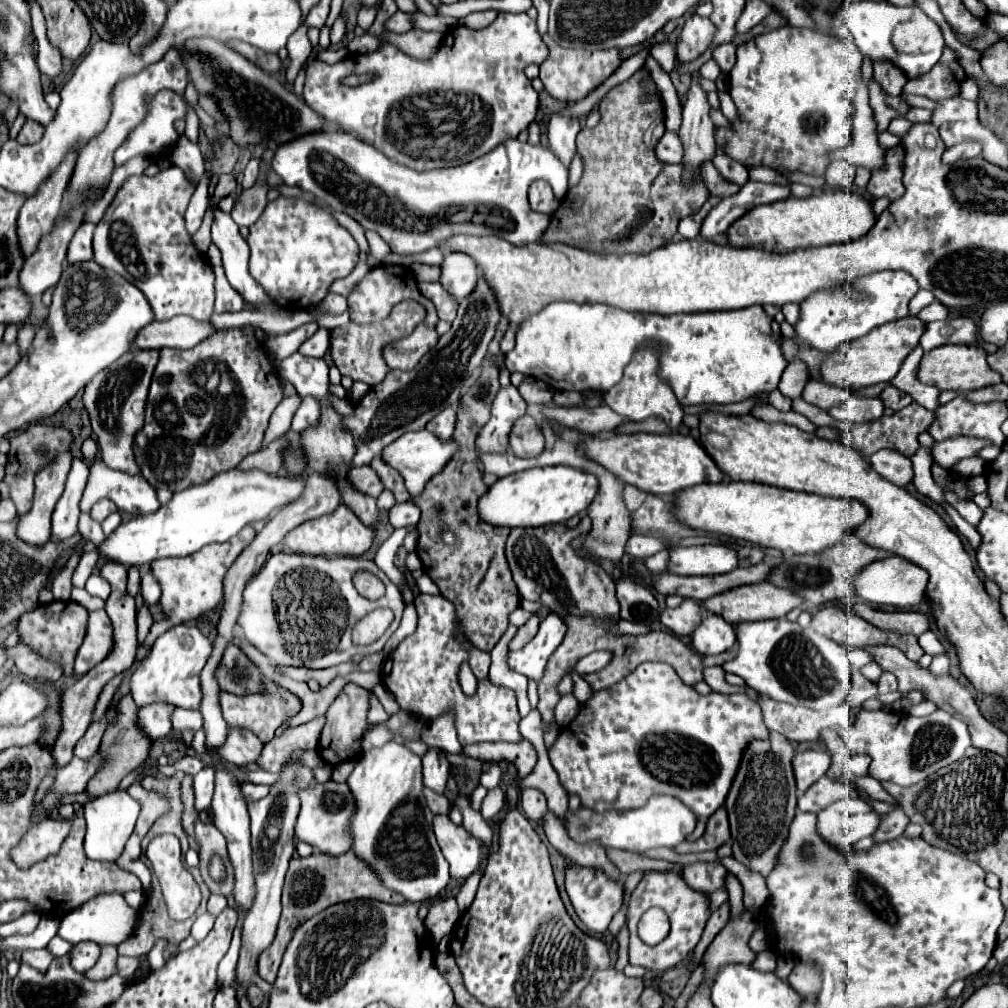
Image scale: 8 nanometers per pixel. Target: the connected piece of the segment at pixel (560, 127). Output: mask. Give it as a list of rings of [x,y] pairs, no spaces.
[[[552,115],[550,123],[548,123],[548,147],[566,167],[570,167],[570,163],[576,155],[574,141],[576,141],[578,131],[580,131],[580,123],[576,117]]]

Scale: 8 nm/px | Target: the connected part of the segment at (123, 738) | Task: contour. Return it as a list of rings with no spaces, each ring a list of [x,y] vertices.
[[[124,695],[118,703],[118,715],[116,715],[116,721],[108,725],[104,737],[102,737],[102,743],[100,743],[100,755],[102,755],[102,765],[100,769],[96,771],[96,775],[88,781],[84,793],[90,797],[90,799],[96,799],[100,795],[106,795],[106,793],[112,793],[118,789],[120,781],[132,773],[134,769],[138,769],[148,757],[150,757],[150,749],[152,749],[152,739],[148,739],[148,735],[138,727],[138,719],[136,719],[136,713],[138,713],[138,705],[134,703],[132,695]]]

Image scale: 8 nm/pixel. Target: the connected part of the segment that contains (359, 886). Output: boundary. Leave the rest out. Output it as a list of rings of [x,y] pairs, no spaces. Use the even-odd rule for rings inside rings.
[[[312,853],[310,857],[294,855],[290,859],[290,867],[286,873],[286,883],[282,891],[282,917],[278,923],[276,939],[270,945],[270,949],[264,951],[264,955],[260,955],[260,977],[266,979],[268,983],[274,983],[288,939],[292,937],[292,931],[300,927],[300,923],[304,923],[304,919],[310,919],[312,915],[324,911],[326,907],[334,903],[350,901],[350,899],[364,899],[364,897],[384,901],[384,903],[396,903],[396,905],[406,901],[404,895],[386,889],[376,877],[376,873],[368,865],[358,861],[352,853],[344,853],[338,857],[322,855],[322,853]],[[332,879],[334,879],[334,891],[332,891]]]

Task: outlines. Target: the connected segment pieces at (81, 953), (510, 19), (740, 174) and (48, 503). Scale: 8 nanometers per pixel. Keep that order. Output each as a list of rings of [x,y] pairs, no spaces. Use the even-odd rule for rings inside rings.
[[[80,941],[72,949],[72,967],[78,973],[86,973],[90,967],[94,967],[96,959],[100,955],[100,945],[92,941]]]
[[[498,13],[496,21],[482,31],[472,31],[462,25],[452,29],[444,35],[442,45],[444,47],[428,61],[408,57],[398,47],[388,43],[382,43],[380,51],[376,53],[348,55],[334,65],[310,61],[306,67],[304,101],[318,115],[328,119],[330,125],[356,135],[364,143],[384,153],[390,161],[414,171],[470,163],[528,129],[528,125],[536,119],[538,93],[532,89],[524,69],[532,63],[540,65],[548,57],[548,47],[544,45],[534,19],[530,19],[526,13]],[[360,73],[376,73],[376,77],[358,87],[346,87],[342,83],[344,77]]]
[[[716,151],[716,157],[712,161],[716,165],[716,169],[720,171],[720,175],[724,179],[728,179],[730,183],[736,183],[738,187],[742,187],[748,181],[748,169],[736,161],[732,161],[730,157],[726,157],[722,151]]]
[[[64,451],[58,453],[54,461],[50,461],[44,469],[36,473],[34,505],[18,523],[20,539],[24,539],[26,543],[44,545],[50,539],[52,511],[64,491],[64,481],[70,471],[70,463],[72,463],[72,455],[70,451]]]

